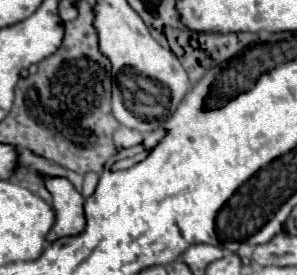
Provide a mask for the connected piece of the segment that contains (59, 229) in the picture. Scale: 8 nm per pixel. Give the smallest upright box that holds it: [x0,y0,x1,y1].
[42,177,84,241]

